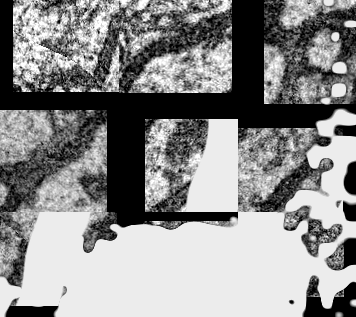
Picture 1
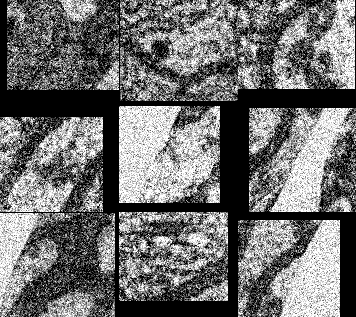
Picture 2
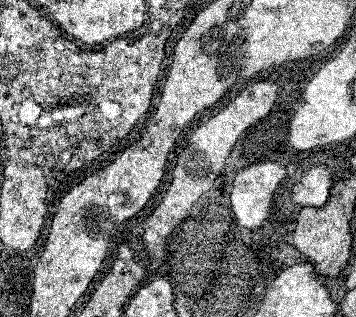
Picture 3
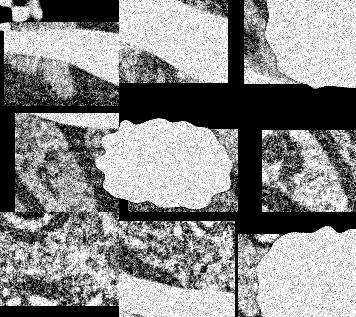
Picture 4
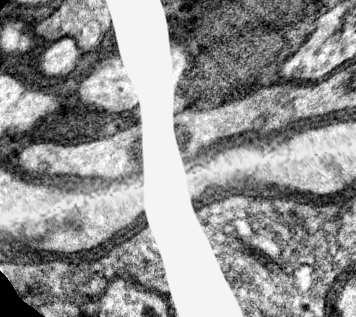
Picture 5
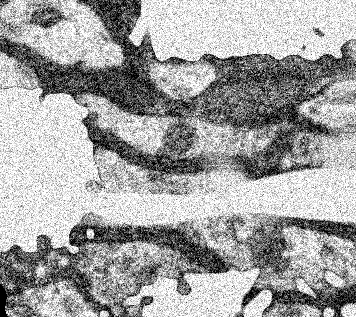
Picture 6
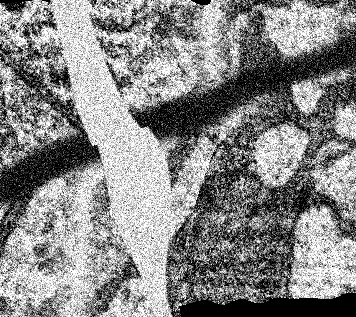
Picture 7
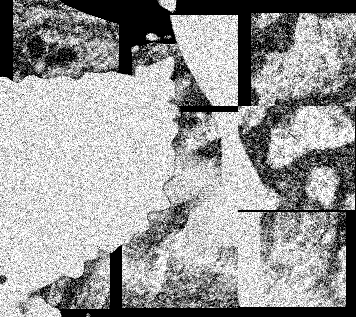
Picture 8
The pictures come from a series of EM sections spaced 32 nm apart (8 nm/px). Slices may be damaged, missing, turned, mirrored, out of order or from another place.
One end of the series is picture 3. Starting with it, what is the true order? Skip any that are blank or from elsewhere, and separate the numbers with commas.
3, 6, 2, 5, 4, 1, 8, 7

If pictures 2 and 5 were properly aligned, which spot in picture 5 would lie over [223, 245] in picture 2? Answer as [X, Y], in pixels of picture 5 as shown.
[223, 209]

